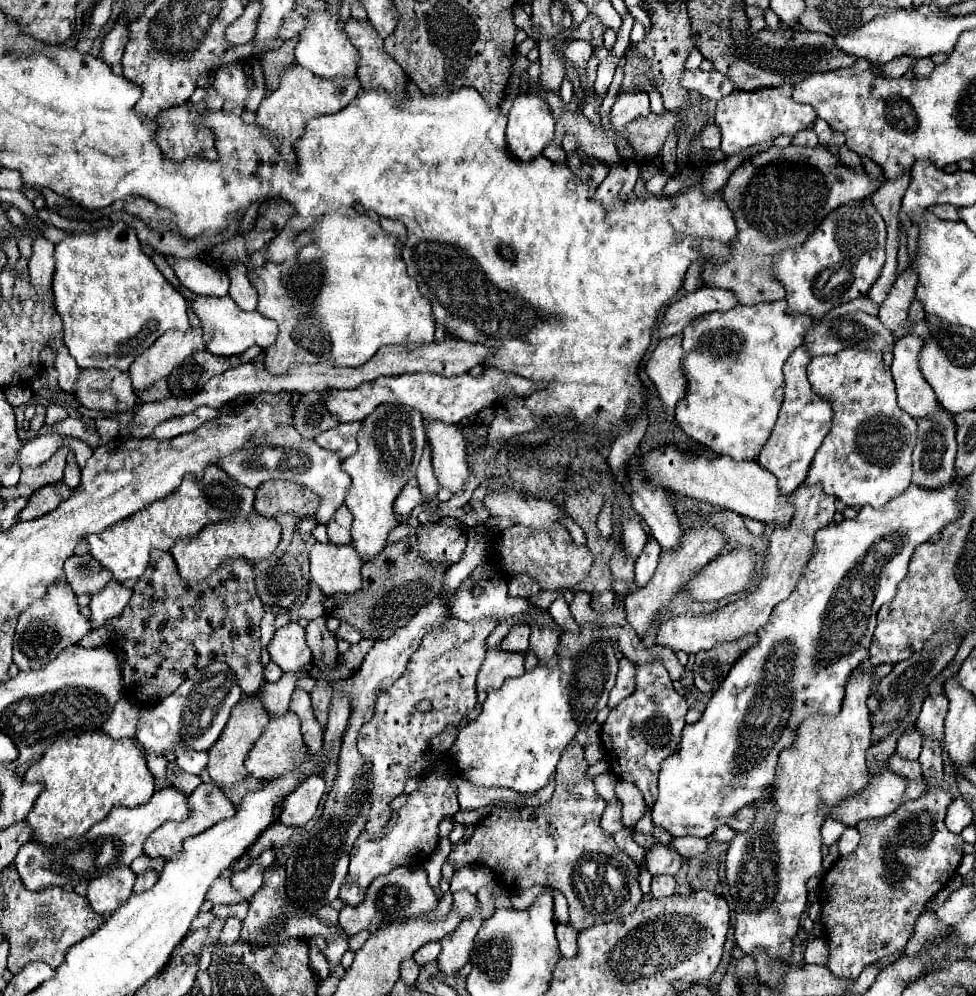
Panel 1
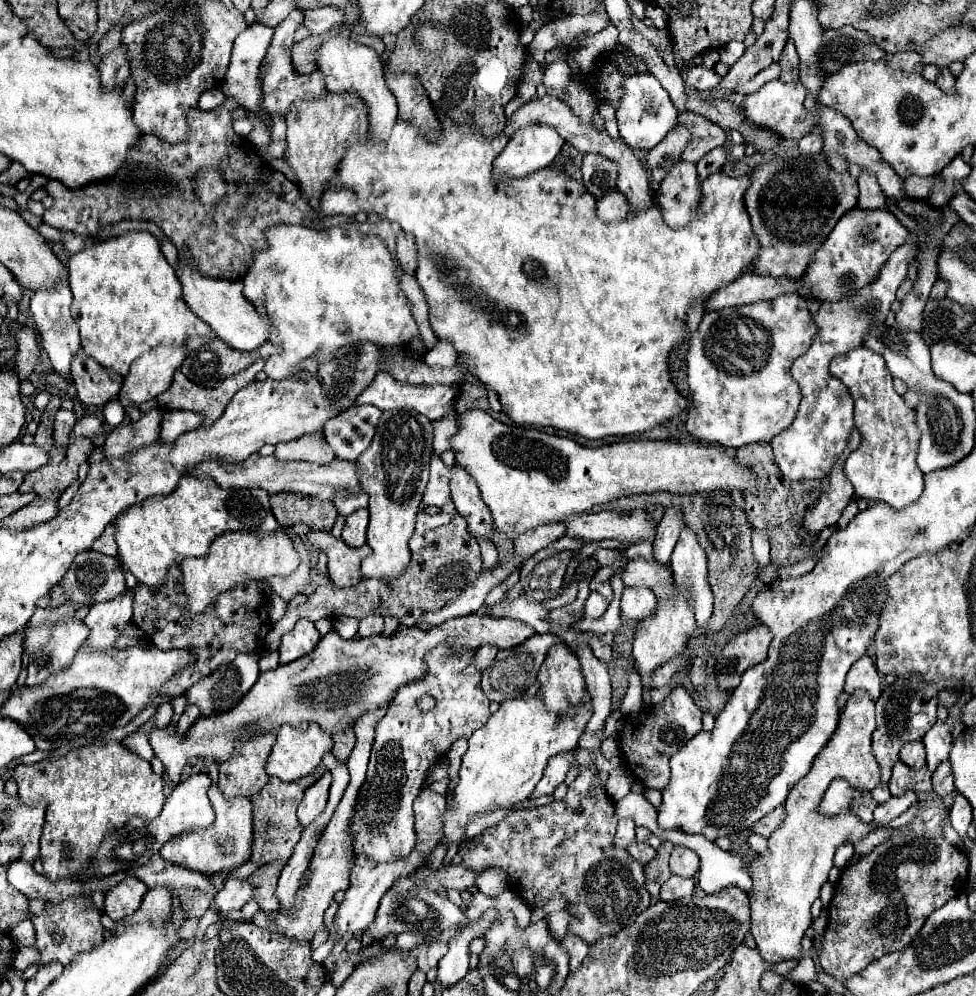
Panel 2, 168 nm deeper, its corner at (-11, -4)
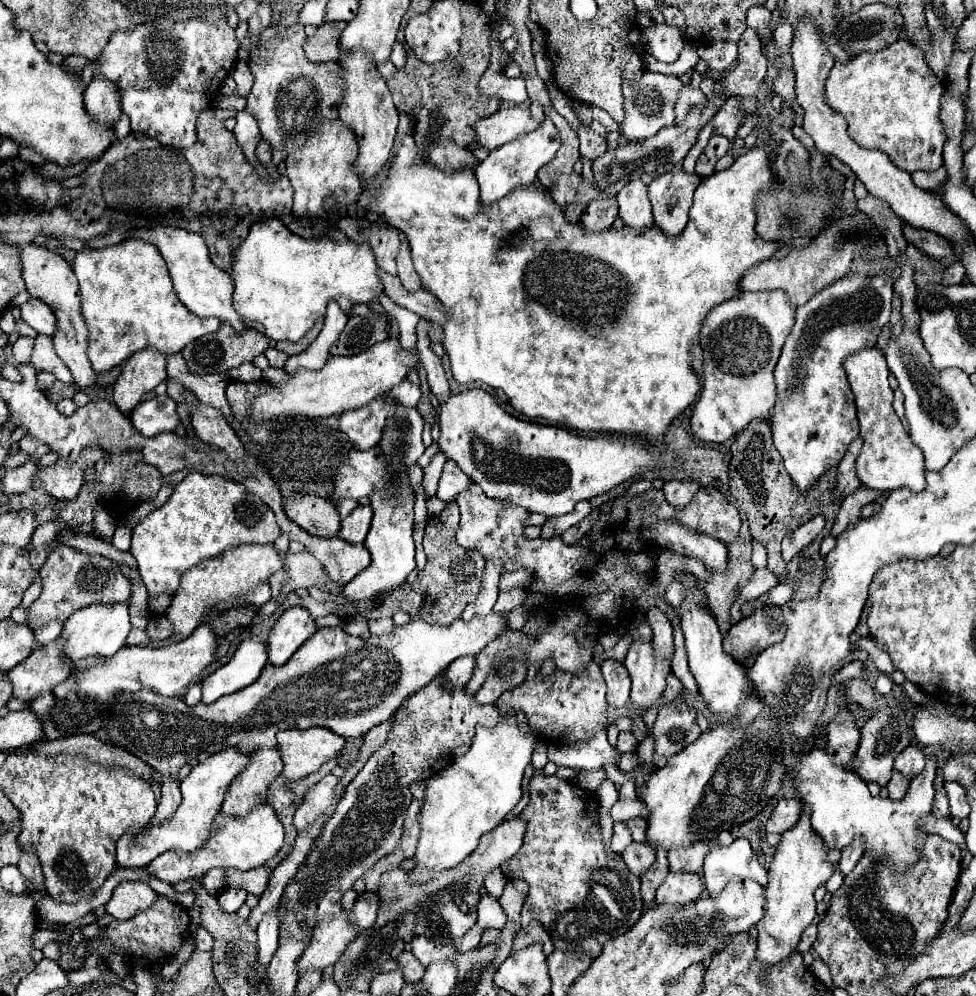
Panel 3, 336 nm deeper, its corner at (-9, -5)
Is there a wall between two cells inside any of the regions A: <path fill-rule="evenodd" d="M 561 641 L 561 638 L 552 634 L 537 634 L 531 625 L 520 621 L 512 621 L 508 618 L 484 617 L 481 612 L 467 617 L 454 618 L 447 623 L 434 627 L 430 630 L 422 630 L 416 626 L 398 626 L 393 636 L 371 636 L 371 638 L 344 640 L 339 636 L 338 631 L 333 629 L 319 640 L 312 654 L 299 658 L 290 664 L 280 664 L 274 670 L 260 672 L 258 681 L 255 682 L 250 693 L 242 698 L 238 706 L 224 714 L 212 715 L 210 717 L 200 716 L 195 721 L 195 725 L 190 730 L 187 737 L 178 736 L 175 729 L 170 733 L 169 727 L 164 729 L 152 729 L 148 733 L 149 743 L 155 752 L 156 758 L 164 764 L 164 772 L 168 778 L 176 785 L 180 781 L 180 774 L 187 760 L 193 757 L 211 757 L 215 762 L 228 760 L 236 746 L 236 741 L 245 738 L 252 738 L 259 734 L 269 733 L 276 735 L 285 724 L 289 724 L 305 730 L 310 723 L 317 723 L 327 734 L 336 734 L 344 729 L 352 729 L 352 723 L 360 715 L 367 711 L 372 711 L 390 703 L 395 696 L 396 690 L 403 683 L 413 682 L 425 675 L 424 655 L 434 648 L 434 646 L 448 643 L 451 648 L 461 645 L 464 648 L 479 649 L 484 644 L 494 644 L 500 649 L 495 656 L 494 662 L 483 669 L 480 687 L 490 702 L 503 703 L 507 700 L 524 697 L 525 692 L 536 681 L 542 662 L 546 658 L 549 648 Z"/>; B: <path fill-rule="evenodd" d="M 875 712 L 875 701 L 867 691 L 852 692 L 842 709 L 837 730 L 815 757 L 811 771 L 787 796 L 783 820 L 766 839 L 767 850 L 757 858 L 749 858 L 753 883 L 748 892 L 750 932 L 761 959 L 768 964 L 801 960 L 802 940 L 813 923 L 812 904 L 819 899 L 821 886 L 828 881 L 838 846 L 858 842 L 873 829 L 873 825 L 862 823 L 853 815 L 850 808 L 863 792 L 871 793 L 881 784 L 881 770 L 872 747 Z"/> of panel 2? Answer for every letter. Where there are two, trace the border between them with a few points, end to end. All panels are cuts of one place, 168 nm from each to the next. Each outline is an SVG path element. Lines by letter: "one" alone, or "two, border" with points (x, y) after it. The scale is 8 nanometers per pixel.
A: two, border (535, 632), (533, 636), (519, 645), (500, 649)
B: two, border (862, 792), (842, 778), (835, 779), (828, 786), (819, 807), (828, 815), (849, 809)

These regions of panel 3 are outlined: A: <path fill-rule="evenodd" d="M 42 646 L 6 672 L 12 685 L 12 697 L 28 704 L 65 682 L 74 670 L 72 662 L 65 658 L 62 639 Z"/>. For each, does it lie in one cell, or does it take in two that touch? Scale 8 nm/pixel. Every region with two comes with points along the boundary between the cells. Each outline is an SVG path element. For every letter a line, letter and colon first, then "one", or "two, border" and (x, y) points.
A: one

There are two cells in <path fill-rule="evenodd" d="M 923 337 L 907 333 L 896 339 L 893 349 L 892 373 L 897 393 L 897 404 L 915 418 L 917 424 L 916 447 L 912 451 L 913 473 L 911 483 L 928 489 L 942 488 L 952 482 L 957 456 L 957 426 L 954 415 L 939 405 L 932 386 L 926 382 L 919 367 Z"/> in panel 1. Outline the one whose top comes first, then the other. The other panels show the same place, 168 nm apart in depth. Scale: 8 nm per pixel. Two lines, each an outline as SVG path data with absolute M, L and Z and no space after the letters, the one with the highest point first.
M908 332L896 339L893 349L892 373L897 404L915 419L932 417L940 409L935 392L919 367L923 339Z
M942 405L938 413L932 417L916 418L917 440L912 451L913 473L911 483L928 489L942 488L952 482L955 475L955 459L957 456L957 426L954 415Z

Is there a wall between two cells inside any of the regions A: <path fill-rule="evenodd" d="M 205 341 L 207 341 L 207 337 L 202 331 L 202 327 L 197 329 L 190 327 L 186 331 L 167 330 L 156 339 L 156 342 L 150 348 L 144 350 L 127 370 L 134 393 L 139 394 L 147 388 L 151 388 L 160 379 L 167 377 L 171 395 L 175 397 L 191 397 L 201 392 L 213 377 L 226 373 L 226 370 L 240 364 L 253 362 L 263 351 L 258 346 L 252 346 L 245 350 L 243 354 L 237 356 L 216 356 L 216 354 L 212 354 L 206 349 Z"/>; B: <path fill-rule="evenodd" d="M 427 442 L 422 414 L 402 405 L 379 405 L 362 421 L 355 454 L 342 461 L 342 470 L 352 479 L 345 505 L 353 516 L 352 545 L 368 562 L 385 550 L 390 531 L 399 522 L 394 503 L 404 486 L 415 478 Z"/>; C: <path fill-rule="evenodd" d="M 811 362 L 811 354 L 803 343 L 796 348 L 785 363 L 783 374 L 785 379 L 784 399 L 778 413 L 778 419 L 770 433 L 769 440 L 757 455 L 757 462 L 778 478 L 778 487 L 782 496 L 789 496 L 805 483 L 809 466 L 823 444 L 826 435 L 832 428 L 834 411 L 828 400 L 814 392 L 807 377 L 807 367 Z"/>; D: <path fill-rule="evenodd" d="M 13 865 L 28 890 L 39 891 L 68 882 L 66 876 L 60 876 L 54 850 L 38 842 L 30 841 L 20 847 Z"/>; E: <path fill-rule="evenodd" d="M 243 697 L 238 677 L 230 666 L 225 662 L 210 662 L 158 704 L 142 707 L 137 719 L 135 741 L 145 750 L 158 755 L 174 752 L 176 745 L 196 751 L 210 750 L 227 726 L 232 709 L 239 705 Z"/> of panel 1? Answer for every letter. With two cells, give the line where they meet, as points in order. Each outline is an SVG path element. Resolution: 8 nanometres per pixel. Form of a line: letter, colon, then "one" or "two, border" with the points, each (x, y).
A: two, border (207, 349), (199, 349), (196, 352), (190, 353), (167, 376)
B: one
C: one
D: one
E: one

